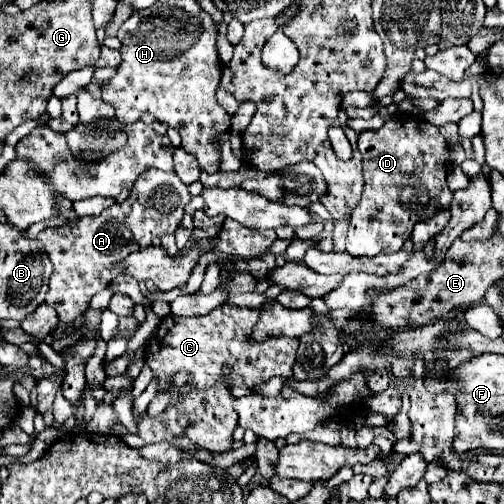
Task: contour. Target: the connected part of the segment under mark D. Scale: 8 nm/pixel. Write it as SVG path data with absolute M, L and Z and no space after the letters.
M397 117L383 123L379 129L359 133L359 151L363 155L363 169L365 169L365 187L357 209L353 209L351 227L347 233L347 251L353 257L375 257L379 253L395 253L403 247L407 237L413 231L413 225L427 215L435 213L429 211L427 205L439 199L439 209L447 209L451 201L451 191L447 189L447 167L451 159L449 145L439 129L423 119L411 117Z

